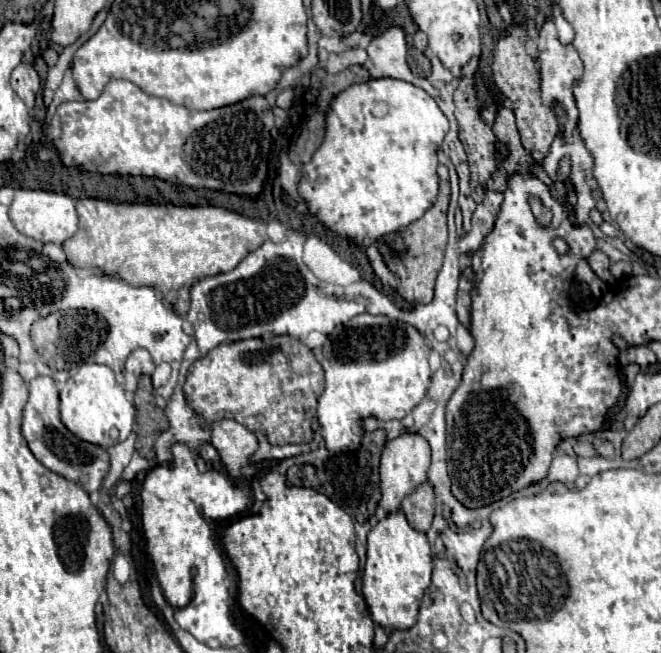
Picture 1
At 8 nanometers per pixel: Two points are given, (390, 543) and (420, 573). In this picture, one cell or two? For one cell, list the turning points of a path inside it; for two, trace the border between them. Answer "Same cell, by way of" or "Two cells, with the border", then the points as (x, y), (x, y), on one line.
Same cell, by way of (414, 561)

